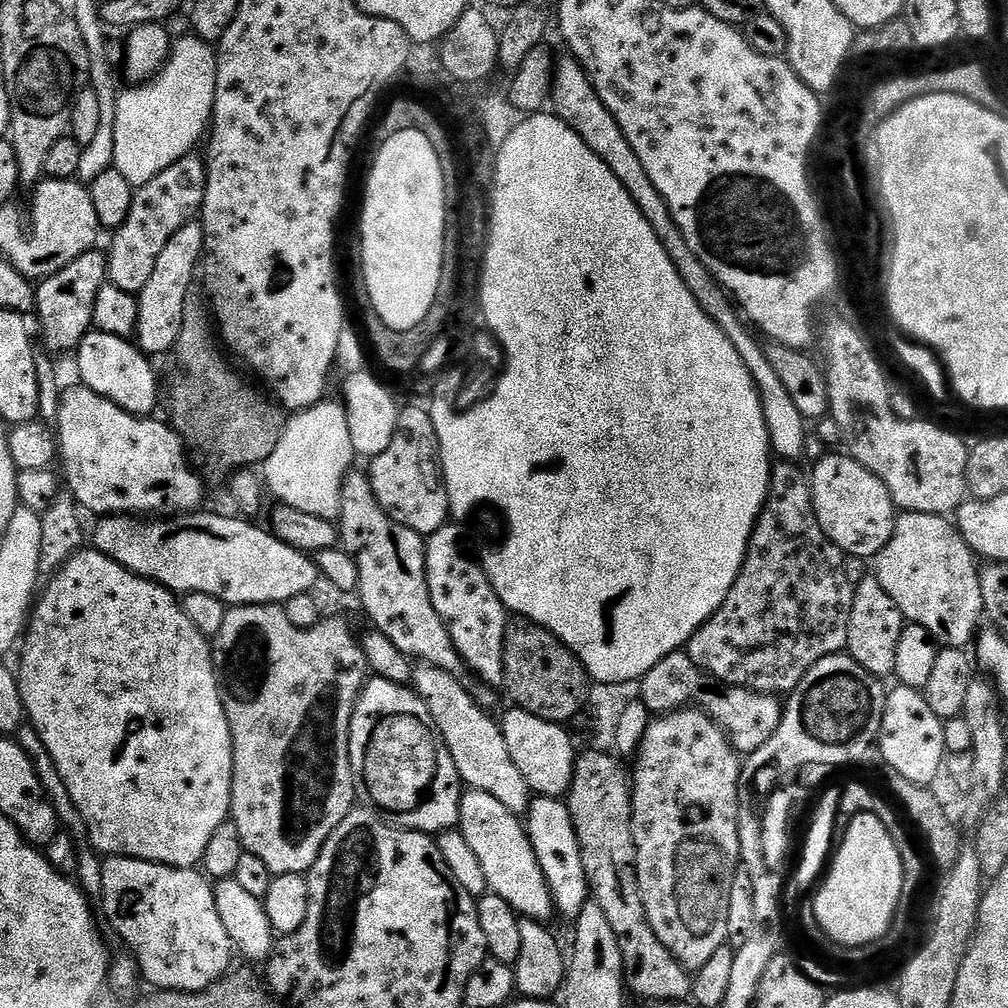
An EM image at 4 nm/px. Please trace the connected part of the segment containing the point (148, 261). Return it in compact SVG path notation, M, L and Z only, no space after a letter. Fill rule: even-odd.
M196 155L178 158L178 162L174 162L174 166L166 166L158 178L150 178L150 182L133 191L130 214L126 214L126 222L111 233L112 245L106 248L107 283L118 286L118 290L139 294L146 282L150 282L158 254L166 250L166 242L170 242L182 226L193 223L199 217L206 194L208 165L203 155Z

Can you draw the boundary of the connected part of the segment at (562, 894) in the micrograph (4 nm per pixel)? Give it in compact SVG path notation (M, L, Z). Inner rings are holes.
M536 796L528 805L526 827L534 846L534 854L538 858L538 866L542 866L542 874L552 892L555 911L568 917L580 912L582 906L590 903L590 893L586 870L582 866L580 838L574 830L567 803L555 796Z

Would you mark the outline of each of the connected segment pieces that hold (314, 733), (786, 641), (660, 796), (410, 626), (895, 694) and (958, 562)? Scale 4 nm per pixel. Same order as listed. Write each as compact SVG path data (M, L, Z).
M241 604L228 608L226 618L222 622L222 630L218 630L218 634L211 641L212 645L212 661L214 662L214 674L218 678L218 690L222 698L222 706L226 710L226 718L230 722L230 734L232 735L232 749L234 750L234 778L232 779L232 810L230 820L236 824L238 828L238 836L241 839L243 851L254 854L254 858L262 858L262 862L266 862L273 876L281 876L282 874L306 874L314 866L314 862L318 862L318 854L322 854L322 846L330 838L330 834L334 834L334 830L338 830L338 826L342 822L342 818L346 818L346 814L350 814L353 808L357 807L356 787L354 786L354 774L350 766L350 722L352 715L356 709L356 703L360 697L360 691L364 689L366 681L369 679L368 663L366 662L366 654L364 653L363 643L352 633L352 628L344 620L332 616L321 619L319 624L312 628L299 628L294 626L294 622L290 622L290 618L286 618L283 607L274 604Z
M776 462L768 479L768 497L756 520L756 529L748 543L744 564L738 578L726 594L726 602L689 638L686 651L689 658L703 672L731 684L734 688L748 688L767 696L783 697L796 689L798 682L822 658L843 653L848 647L850 610L854 606L854 591L848 584L844 569L845 553L830 542L818 526L814 514L812 481L809 473L796 462Z
M691 706L681 708L678 712L660 714L651 721L645 730L640 747L634 755L636 773L630 776L632 786L632 837L636 847L636 864L640 867L640 884L643 893L643 905L646 918L662 946L670 950L676 961L689 970L706 966L706 962L714 954L714 950L728 944L728 931L726 930L726 914L730 914L730 890L734 890L734 878L741 867L740 843L738 842L738 810L739 810L739 784L742 767L741 753L730 741L728 735L720 729L708 715Z
M353 470L348 473L342 488L342 506L338 517L340 544L345 552L356 560L358 566L358 597L366 615L372 619L371 627L386 634L398 650L406 653L409 659L434 665L444 672L457 675L463 671L464 663L457 654L448 627L438 618L434 602L430 602L430 590L426 578L426 540L414 530L391 520L374 494L372 484L368 481L367 471Z
M901 684L895 685L895 687L893 691L891 689L885 695L882 730L880 731L880 742L878 745L881 761L884 760L891 771L909 779L915 785L931 787L939 772L942 772L946 760L944 722L930 709L923 693L919 689L906 687Z
M917 512L897 515L890 542L886 542L884 549L874 557L874 575L882 590L886 590L890 598L894 598L894 603L898 610L902 610L905 621L926 629L937 645L967 649L977 639L982 628L980 620L985 619L980 568L977 557L962 539L959 528L951 519Z

